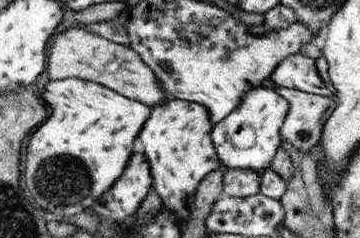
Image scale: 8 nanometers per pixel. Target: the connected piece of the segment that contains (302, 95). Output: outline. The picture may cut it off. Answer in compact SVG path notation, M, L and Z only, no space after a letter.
M278 85L273 90L290 103L289 113L281 127L282 139L300 153L309 154L321 141L322 128L337 106L336 98Z

